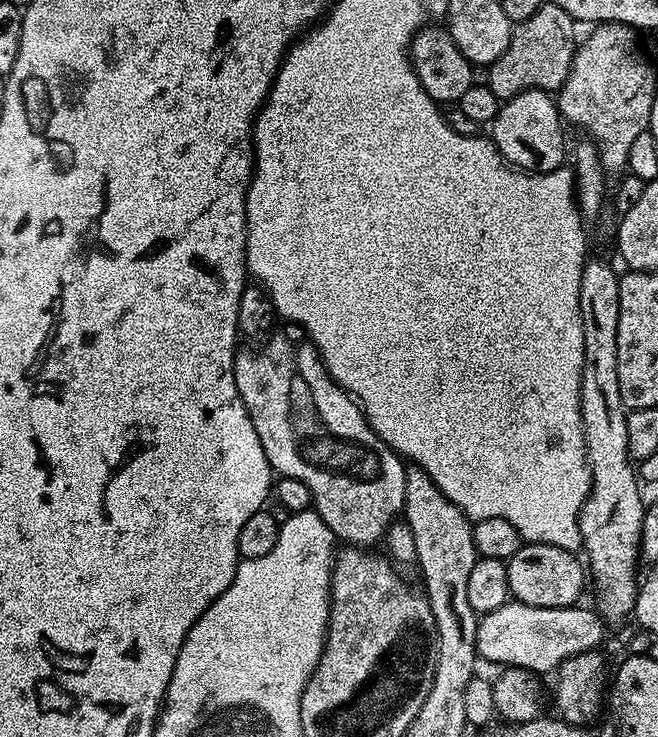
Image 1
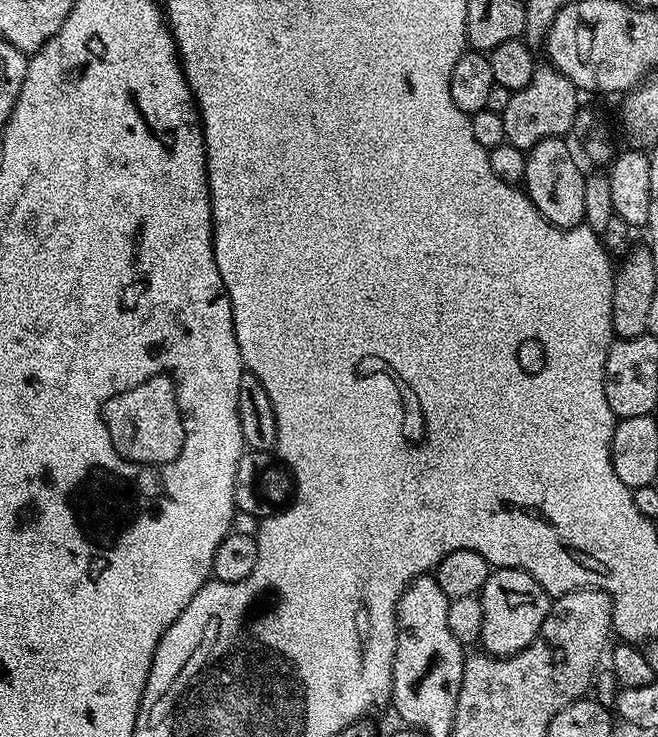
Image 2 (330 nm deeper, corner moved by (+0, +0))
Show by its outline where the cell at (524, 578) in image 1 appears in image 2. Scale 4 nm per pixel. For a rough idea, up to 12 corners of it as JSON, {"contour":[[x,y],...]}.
{"contour":[[517,568],[489,571],[480,644],[489,656],[528,648],[550,597]]}

